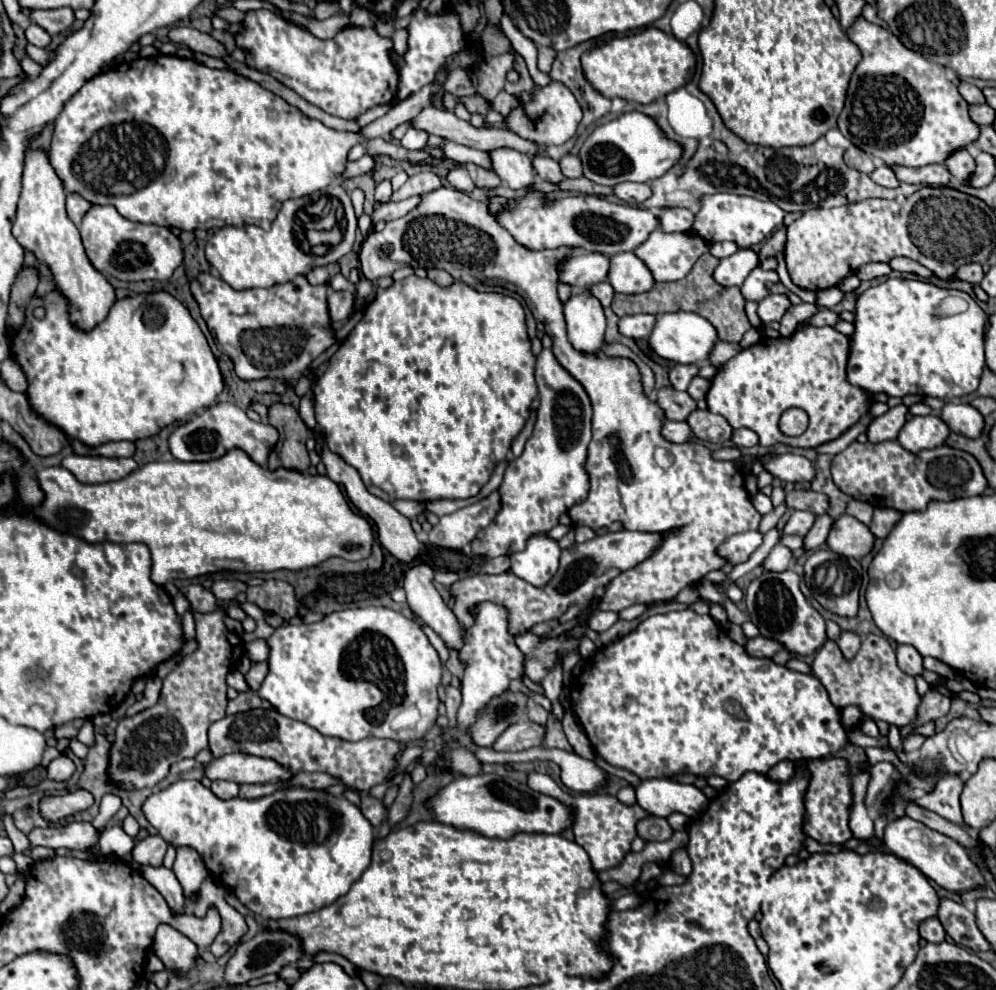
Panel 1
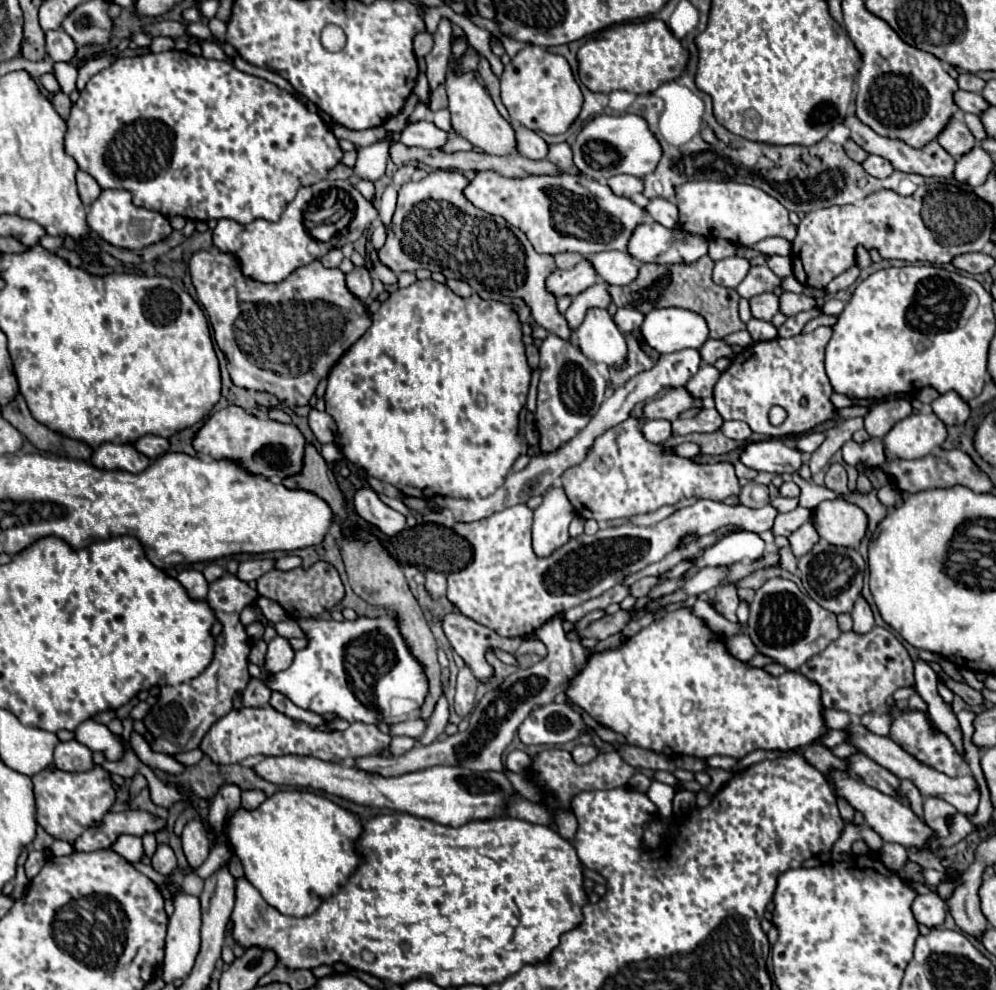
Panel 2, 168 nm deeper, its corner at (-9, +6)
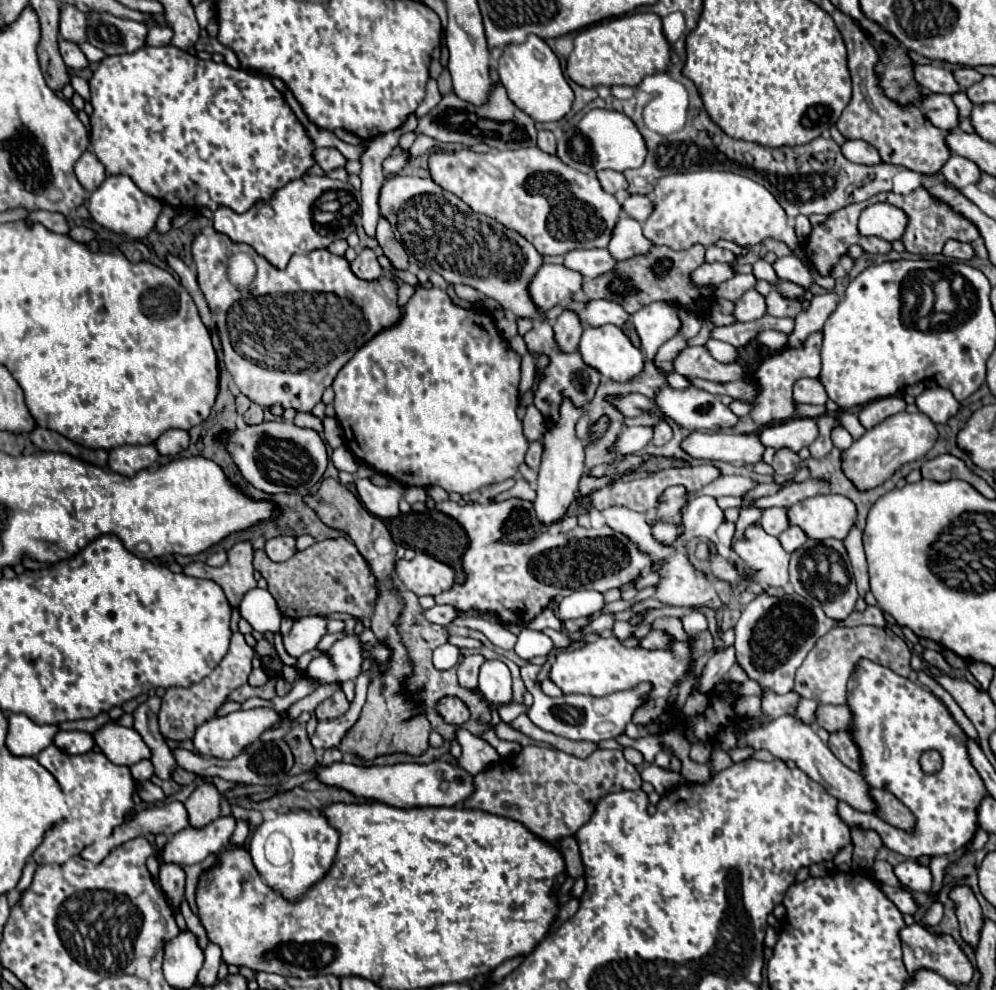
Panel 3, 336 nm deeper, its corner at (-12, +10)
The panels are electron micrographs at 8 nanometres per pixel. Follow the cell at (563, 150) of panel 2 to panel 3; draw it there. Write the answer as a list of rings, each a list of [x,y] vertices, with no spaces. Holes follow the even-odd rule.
[[[540,130],[538,132],[538,148],[542,152],[548,152],[548,154],[554,154],[556,152],[556,138],[552,132],[548,130]]]

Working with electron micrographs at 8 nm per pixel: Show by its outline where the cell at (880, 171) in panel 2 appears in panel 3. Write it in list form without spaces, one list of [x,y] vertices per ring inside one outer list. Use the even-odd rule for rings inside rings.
[[[846,140],[840,146],[840,150],[850,162],[856,162],[856,164],[868,164],[870,166],[870,164],[880,162],[880,154],[876,154],[876,148],[864,140]]]

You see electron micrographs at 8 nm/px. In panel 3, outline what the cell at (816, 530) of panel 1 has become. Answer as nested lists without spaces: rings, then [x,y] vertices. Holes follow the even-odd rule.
[[[788,526],[788,530],[784,530],[778,536],[778,540],[780,540],[780,544],[782,544],[782,548],[786,552],[794,552],[794,550],[798,550],[808,540],[808,536],[798,526]]]

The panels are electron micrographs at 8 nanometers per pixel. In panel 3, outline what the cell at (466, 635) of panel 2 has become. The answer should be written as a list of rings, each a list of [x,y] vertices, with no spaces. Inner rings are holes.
[[[488,660],[480,668],[480,684],[478,690],[482,696],[494,704],[510,704],[512,702],[512,678],[510,670],[500,660]]]

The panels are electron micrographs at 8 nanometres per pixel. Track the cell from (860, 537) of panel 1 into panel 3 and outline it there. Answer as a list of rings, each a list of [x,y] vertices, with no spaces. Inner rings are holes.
[[[820,494],[786,508],[788,522],[800,526],[810,538],[844,540],[856,522],[856,506],[840,494]]]

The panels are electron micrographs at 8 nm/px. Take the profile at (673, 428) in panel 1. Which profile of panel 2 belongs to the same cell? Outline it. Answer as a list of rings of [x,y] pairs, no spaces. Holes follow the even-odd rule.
[[[647,420],[641,430],[645,438],[649,438],[649,442],[667,442],[673,438],[671,422],[665,422],[665,420]]]

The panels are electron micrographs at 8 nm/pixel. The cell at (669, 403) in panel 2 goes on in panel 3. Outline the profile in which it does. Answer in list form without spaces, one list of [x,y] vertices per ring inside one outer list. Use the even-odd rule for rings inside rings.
[[[626,394],[626,396],[606,396],[606,400],[610,404],[614,404],[624,416],[640,416],[644,412],[648,412],[652,408],[650,398],[642,396],[642,394]]]

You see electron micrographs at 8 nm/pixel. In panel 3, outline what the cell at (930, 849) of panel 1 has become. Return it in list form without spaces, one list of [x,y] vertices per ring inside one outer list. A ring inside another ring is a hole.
[[[790,714],[778,716],[774,718],[770,724],[752,730],[750,734],[746,734],[744,738],[740,738],[738,742],[740,746],[748,744],[756,750],[764,748],[768,752],[772,752],[776,758],[788,762],[792,760],[804,774],[808,774],[814,782],[822,784],[828,794],[832,794],[838,800],[848,802],[850,806],[856,806],[856,810],[864,810],[864,812],[872,812],[872,802],[868,802],[868,794],[864,794],[864,790],[868,790],[868,784],[864,782],[864,778],[860,778],[858,772],[848,770],[842,762],[836,762],[836,756],[828,750],[828,746],[818,738],[816,730],[808,724],[804,724],[800,718],[794,718]]]

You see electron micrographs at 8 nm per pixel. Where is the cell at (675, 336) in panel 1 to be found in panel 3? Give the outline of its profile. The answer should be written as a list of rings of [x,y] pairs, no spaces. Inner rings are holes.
[[[652,302],[632,314],[632,324],[648,360],[654,360],[658,348],[680,328],[676,306],[670,302]]]

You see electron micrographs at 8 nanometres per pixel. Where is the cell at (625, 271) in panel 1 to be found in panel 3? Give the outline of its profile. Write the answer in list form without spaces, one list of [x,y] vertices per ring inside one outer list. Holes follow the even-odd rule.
[[[572,250],[564,254],[566,268],[580,272],[584,278],[596,278],[612,270],[616,260],[608,254],[608,250]]]

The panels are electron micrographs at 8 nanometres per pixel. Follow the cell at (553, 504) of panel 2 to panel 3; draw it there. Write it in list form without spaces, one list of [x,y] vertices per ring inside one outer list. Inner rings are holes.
[[[564,398],[560,404],[560,418],[558,422],[544,432],[542,438],[542,462],[538,472],[538,488],[536,488],[536,500],[534,500],[534,516],[542,524],[556,524],[566,516],[566,508],[576,498],[578,482],[584,474],[584,444],[576,438],[574,426],[578,418],[584,414],[584,408],[578,408],[572,404],[572,400]]]

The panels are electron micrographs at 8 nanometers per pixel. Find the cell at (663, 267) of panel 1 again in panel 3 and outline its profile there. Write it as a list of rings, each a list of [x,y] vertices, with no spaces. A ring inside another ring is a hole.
[[[620,214],[612,236],[610,236],[610,244],[608,244],[608,252],[616,258],[616,260],[624,260],[624,258],[632,258],[636,254],[648,254],[650,246],[648,240],[642,236],[640,224],[632,218],[628,218],[626,214]]]

